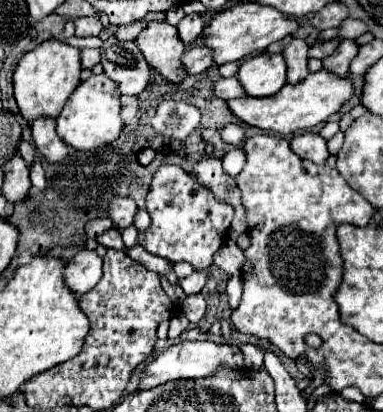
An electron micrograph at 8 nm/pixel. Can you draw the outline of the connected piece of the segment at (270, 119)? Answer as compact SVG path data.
M320 70L308 74L298 84L284 84L284 88L280 88L280 92L276 92L274 96L268 98L244 96L228 100L226 104L230 112L248 126L256 126L276 134L292 134L296 130L314 130L322 126L332 114L340 110L340 106L344 106L346 100L350 100L350 96L352 96L352 84L348 78L336 78L330 72Z

